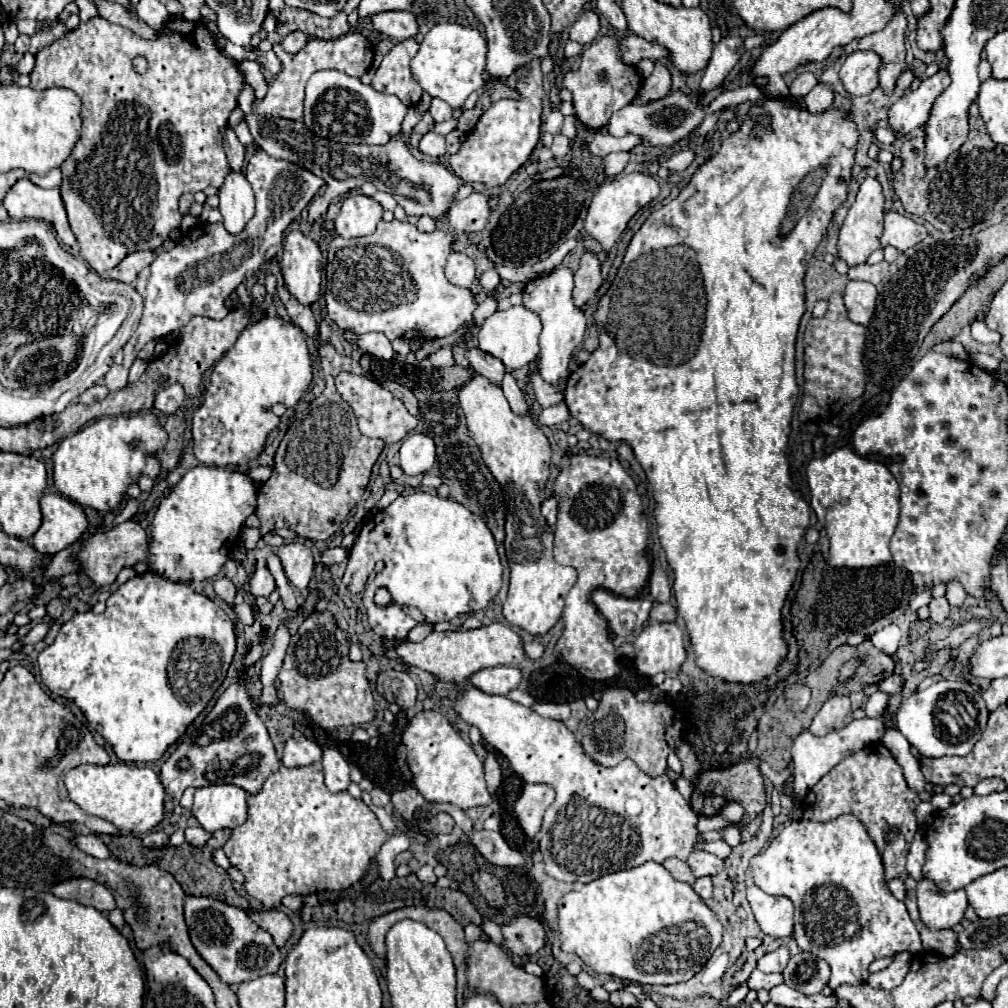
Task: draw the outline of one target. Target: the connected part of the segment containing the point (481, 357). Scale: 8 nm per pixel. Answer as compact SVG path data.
M472 346L466 348L466 356L468 356L470 366L472 366L472 370L476 374L482 374L492 384L502 386L502 378L506 374L506 368L504 368L504 364L498 358L490 356L490 354L486 354L486 352L478 350L478 348L472 348Z

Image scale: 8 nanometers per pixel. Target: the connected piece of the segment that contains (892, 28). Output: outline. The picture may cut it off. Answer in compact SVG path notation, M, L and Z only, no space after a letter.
M896 6L896 12L892 16L892 20L888 20L888 24L880 30L874 32L870 36L860 38L860 50L872 50L880 56L880 86L884 88L884 92L892 92L896 78L900 76L902 68L904 68L904 32L906 32L906 16L902 12L900 6Z

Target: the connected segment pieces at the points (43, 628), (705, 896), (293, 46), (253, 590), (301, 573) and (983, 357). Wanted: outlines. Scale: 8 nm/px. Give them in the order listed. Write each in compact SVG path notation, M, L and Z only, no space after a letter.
M40 622L40 624L36 624L20 642L24 642L24 644L36 644L36 642L40 642L40 640L46 638L46 634L50 632L50 628L52 628L52 624Z
M710 876L698 878L692 888L696 890L696 894L698 894L702 900L710 900L710 898L712 898L712 878L710 878Z
M290 32L288 36L284 36L284 38L282 38L280 46L282 46L286 52L294 54L294 52L298 52L300 48L304 48L306 40L308 40L308 36L306 36L304 32Z
M264 562L256 566L256 570L254 570L252 576L250 576L248 586L250 586L250 594L256 596L256 598L258 598L258 596L270 596L270 594L274 592L276 584L274 584L274 578L272 578L272 574L268 572L268 568L266 568Z
M294 540L294 542L280 546L276 554L282 560L288 580L298 590L306 590L310 584L312 572L314 572L314 558L312 558L310 548L306 548L306 544L302 540Z
M972 354L970 360L972 360L976 366L980 366L982 370L988 370L988 372L998 370L998 366L1000 366L1000 360L994 358L994 356L990 356L990 354Z

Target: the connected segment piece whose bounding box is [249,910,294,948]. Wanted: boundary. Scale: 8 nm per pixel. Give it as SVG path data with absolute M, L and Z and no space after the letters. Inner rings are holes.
M278 910L250 911L249 916L258 924L258 928L264 928L272 936L272 940L278 948L282 948L286 944L286 940L292 936L292 930L294 930L292 922L288 920L288 916L284 916Z

